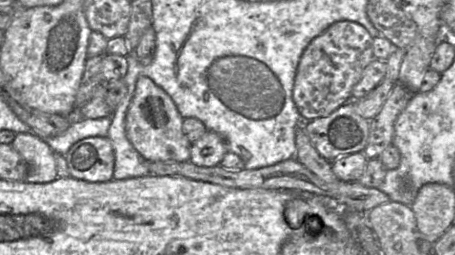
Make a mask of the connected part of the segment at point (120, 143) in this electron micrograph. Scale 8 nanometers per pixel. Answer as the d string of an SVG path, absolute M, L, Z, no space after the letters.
M134 90L125 94L120 104L112 113L112 123L108 138L115 155L113 179L123 180L149 175L147 161L136 151L128 140L125 130L125 118L128 107L134 95Z

